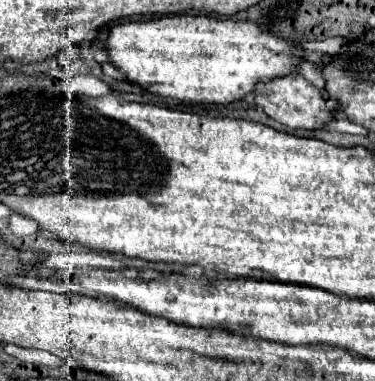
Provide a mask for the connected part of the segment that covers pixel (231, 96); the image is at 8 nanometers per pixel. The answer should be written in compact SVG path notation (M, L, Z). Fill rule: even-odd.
M162 16L152 20L116 22L110 26L104 48L110 64L114 64L128 82L164 98L200 104L228 104L242 100L246 94L254 92L256 82L290 74L294 66L302 62L292 44L260 30L254 22L220 20L212 16Z

